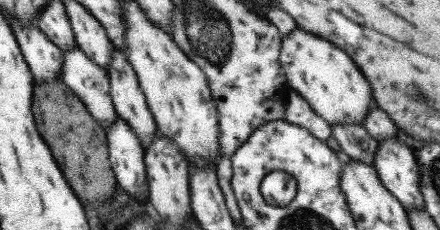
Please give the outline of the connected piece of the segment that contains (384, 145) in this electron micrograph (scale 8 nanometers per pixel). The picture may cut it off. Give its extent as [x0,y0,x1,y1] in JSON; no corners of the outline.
[373,137,423,210]

